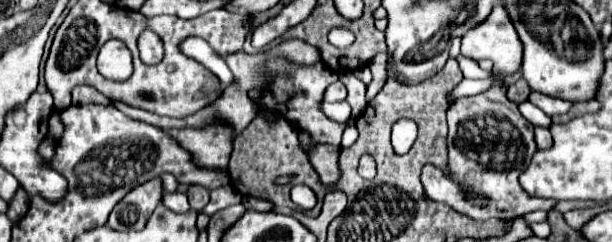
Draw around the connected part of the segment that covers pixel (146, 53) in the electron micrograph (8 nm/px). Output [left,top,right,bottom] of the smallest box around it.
[137,30,163,64]

